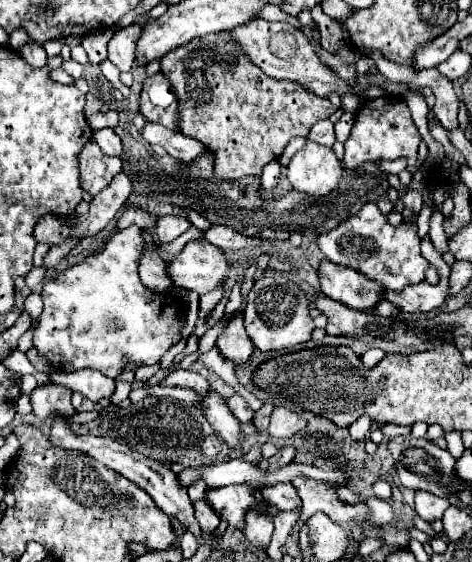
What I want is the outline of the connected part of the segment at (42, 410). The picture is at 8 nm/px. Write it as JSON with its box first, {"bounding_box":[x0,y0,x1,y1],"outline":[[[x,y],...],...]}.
{"bounding_box":[31,384,75,420],"outline":[[[49,384],[47,388],[37,386],[31,392],[31,404],[33,404],[33,412],[41,420],[49,418],[53,412],[59,412],[65,418],[75,414],[71,406],[71,390],[65,386],[57,386],[57,384]]]}

